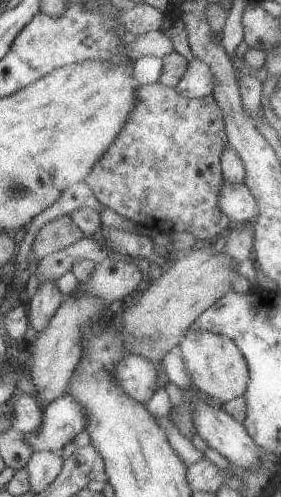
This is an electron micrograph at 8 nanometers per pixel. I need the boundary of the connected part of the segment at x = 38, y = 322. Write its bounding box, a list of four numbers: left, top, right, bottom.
[26,281,62,334]

